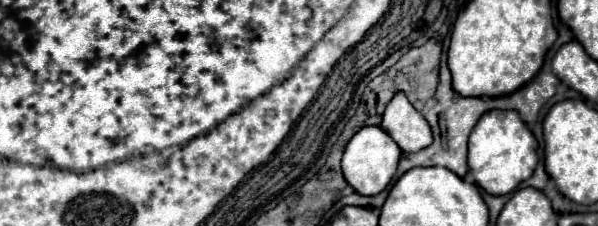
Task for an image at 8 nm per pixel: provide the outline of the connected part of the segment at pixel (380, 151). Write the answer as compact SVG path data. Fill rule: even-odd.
M362 127L346 145L344 157L342 157L342 173L348 181L348 185L360 193L360 195L378 195L380 191L384 191L388 187L388 183L392 181L398 161L400 161L400 147L396 145L396 141L382 129L382 127Z

